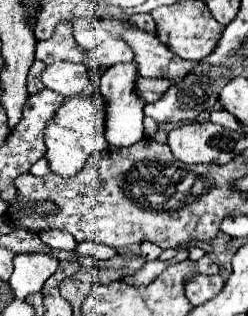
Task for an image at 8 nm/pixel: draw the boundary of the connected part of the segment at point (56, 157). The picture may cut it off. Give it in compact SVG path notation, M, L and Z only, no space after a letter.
M88 95L66 99L62 107L56 111L56 115L48 121L48 127L44 127L44 143L46 143L44 157L48 161L50 171L60 177L76 175L84 167L88 155L108 147L102 135L102 127L104 127L104 103L100 99L92 99Z

